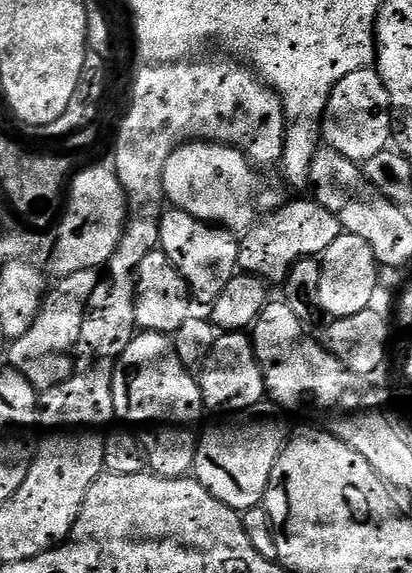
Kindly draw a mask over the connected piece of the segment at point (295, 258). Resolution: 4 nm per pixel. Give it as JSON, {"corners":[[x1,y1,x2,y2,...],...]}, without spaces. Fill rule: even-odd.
{"corners":[[306,198,299,202,287,201,241,235,238,244,238,269,241,273,261,278,267,284,285,283,288,272,301,258,318,258,326,251,328,244,332,244,332,240,344,233,337,215]]}

